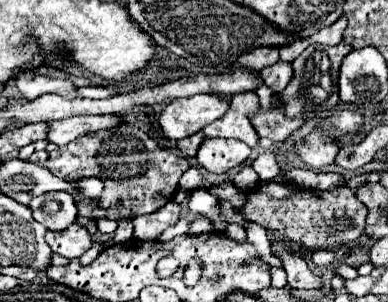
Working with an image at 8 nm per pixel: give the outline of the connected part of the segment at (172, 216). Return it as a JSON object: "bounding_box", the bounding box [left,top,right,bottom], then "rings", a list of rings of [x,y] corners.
{"bounding_box":[133,200,181,240],"rings":[[[171,200],[161,210],[155,210],[151,214],[143,214],[143,216],[133,218],[135,238],[139,238],[139,240],[157,240],[161,232],[165,232],[167,228],[177,224],[179,214],[181,214],[181,206],[175,200]]]}

